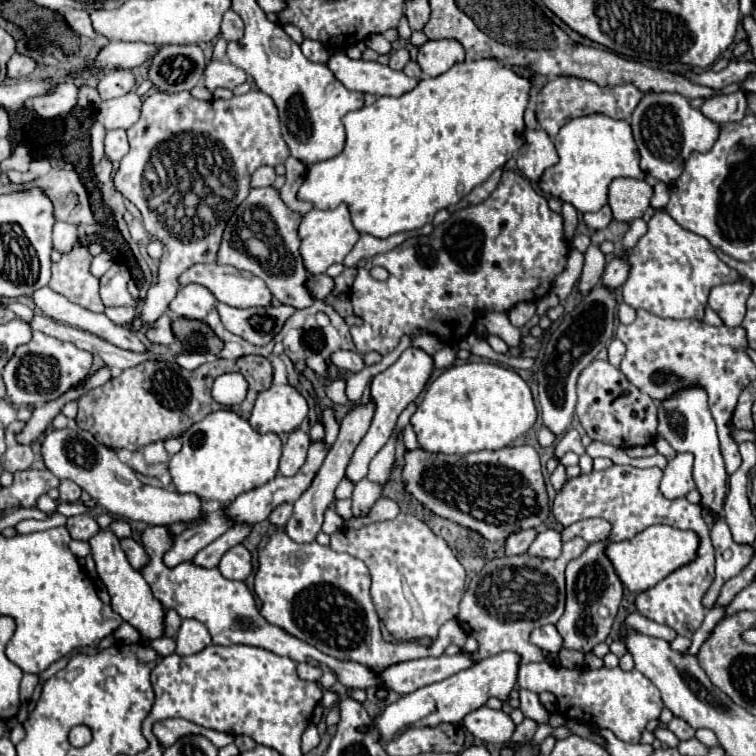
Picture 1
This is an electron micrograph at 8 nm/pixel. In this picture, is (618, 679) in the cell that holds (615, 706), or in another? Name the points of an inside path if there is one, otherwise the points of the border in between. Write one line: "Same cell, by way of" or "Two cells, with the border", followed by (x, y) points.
Same cell, by way of (615, 693)

